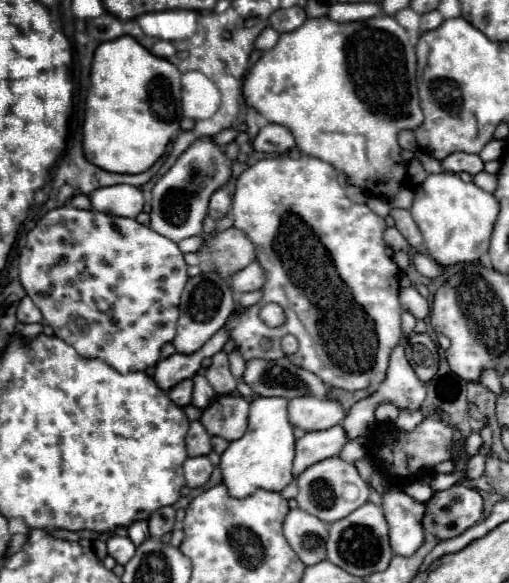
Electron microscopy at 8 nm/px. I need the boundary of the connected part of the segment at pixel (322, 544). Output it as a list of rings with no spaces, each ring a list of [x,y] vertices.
[[[300,508],[290,510],[284,520],[284,536],[306,566],[326,560],[328,524],[316,516]]]

